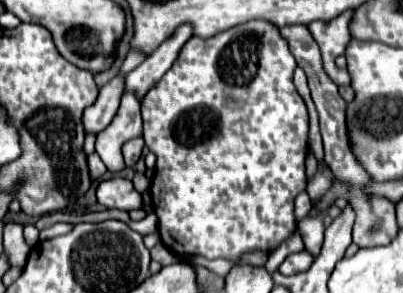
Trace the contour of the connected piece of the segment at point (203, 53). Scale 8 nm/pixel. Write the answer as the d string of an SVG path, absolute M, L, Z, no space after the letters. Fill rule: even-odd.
M251 20L247 24L219 32L207 40L197 38L197 36L189 38L185 48L181 48L179 58L173 64L173 68L169 68L169 72L165 72L165 76L157 82L157 88L151 88L145 94L143 104L141 104L143 138L145 138L147 148L157 156L155 176L151 180L149 190L151 190L153 210L159 218L161 240L175 256L201 254L209 260L215 260L215 258L237 260L241 254L253 252L253 250L273 252L297 228L297 222L293 216L293 200L307 186L307 182L305 182L305 154L307 154L309 116L307 116L305 102L293 84L293 70L295 68L297 68L297 64L293 60L293 54L289 52L285 38L279 34L279 30L265 20Z

